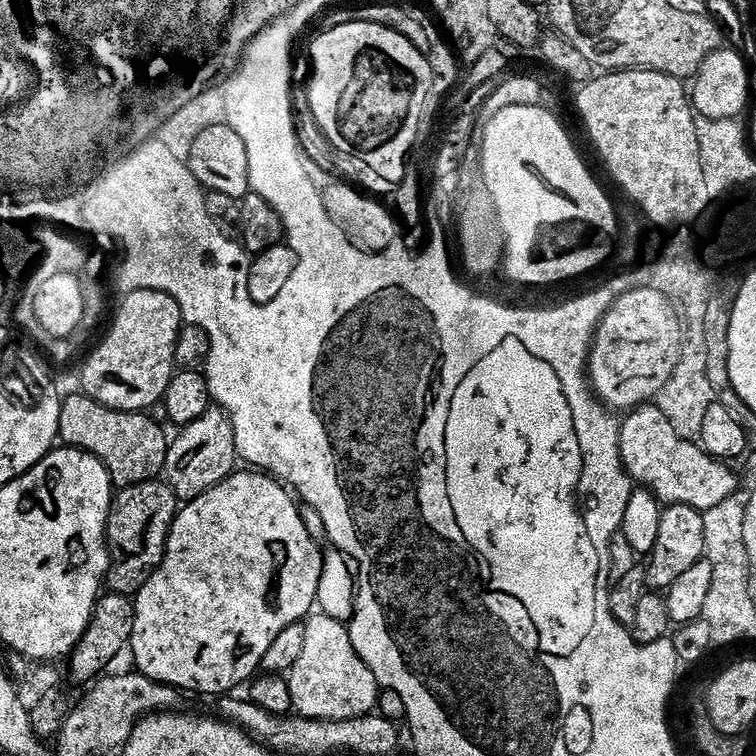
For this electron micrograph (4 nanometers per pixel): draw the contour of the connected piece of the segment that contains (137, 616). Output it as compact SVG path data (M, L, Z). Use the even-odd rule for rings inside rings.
M237 470L232 473L231 476L226 477L222 482L218 482L218 486L214 486L210 490L206 490L206 494L202 494L198 498L187 501L177 511L174 522L172 523L172 529L168 531L168 545L164 548L164 557L162 562L154 570L154 574L149 580L142 586L142 590L136 593L134 597L134 603L136 605L136 613L134 614L134 634L132 635L132 642L130 645L130 653L136 659L136 665L134 665L135 671L144 675L148 679L152 679L153 682L158 684L168 684L171 688L179 688L181 692L185 694L191 694L191 692L201 692L204 696L213 696L213 698L219 698L225 694L232 694L237 691L236 687L247 685L249 681L253 679L261 671L260 663L262 658L266 658L266 650L270 650L270 645L274 643L274 638L278 638L278 634L282 634L282 630L286 630L286 626L291 624L299 624L313 611L316 604L316 595L318 594L318 582L322 578L322 566L324 565L324 553L320 547L314 542L314 538L310 538L310 530L306 526L306 522L302 522L302 514L300 513L300 504L294 499L293 493L289 491L287 487L281 481L259 471L259 470Z

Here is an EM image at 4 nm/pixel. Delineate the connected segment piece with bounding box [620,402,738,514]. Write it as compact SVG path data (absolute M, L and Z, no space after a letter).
M649 402L635 410L629 411L625 416L628 417L623 417L622 423L620 425L620 457L622 458L622 462L624 463L624 471L632 477L633 481L635 481L635 483L639 485L641 489L651 492L652 495L660 501L661 505L667 506L670 504L685 504L686 506L690 506L691 508L696 508L698 511L701 512L701 514L703 514L705 512L709 512L710 509L712 509L714 506L718 506L722 502L726 502L727 500L731 499L732 496L737 495L737 473L735 476L735 474L732 473L730 469L728 469L731 467L729 467L729 465L725 463L725 461L717 460L709 456L708 453L700 447L699 443L690 440L680 440L678 434L676 434L672 426L670 426L670 422L666 420L666 416L662 414L662 410L656 407L655 403Z

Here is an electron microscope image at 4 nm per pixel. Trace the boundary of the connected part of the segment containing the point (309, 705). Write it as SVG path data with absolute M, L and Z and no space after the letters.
M323 614L309 615L303 621L303 626L306 630L306 638L302 655L286 673L293 709L299 715L315 720L345 720L369 715L375 709L372 707L375 706L376 699L382 695L382 689L374 678L370 666L366 666L366 662L362 662L362 658L354 650L347 627L341 621Z

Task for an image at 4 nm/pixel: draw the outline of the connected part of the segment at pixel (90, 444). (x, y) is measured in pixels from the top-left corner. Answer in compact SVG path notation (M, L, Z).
M83 394L65 399L60 406L59 439L69 448L80 448L98 458L117 489L147 484L163 473L170 443L164 430L145 413L107 408Z

